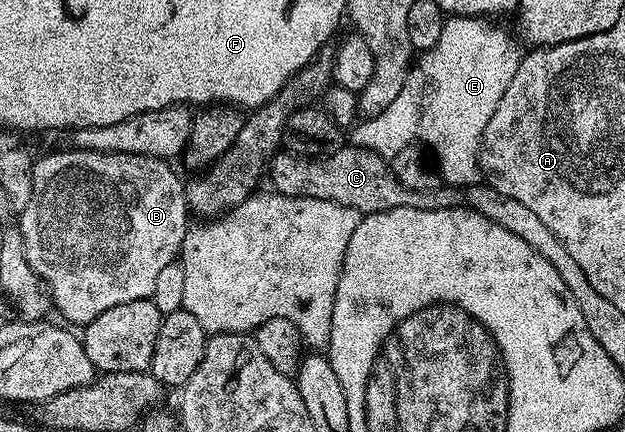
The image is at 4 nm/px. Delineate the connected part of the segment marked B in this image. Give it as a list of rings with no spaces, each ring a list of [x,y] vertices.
[[[73,147],[67,148],[67,153],[50,153],[47,157],[38,157],[34,163],[34,170],[32,171],[32,199],[28,199],[28,207],[24,207],[20,210],[19,221],[16,221],[16,227],[22,232],[22,238],[24,239],[24,255],[28,259],[28,263],[32,267],[32,271],[36,271],[36,275],[41,279],[46,286],[50,289],[50,300],[53,308],[58,309],[71,321],[71,326],[79,325],[79,327],[85,327],[89,325],[92,319],[96,319],[96,315],[104,315],[104,311],[108,311],[108,307],[120,307],[120,303],[132,303],[133,301],[145,301],[153,298],[155,295],[154,288],[158,285],[158,280],[162,277],[162,272],[169,267],[170,264],[175,264],[176,258],[181,254],[182,244],[186,238],[188,232],[188,224],[186,225],[186,213],[188,214],[188,202],[186,199],[187,186],[182,185],[180,178],[174,174],[174,169],[169,160],[160,157],[145,157],[144,155],[138,155],[136,153],[101,153],[100,151],[88,151],[87,149],[75,149]]]

